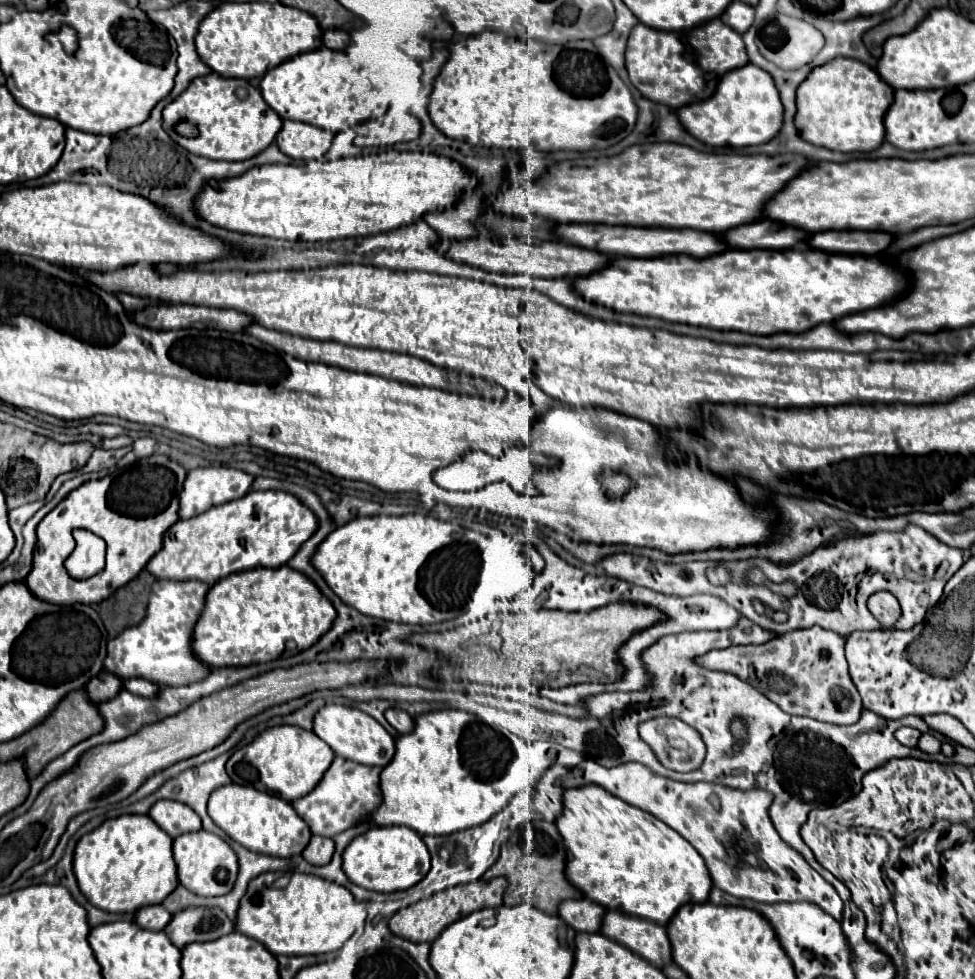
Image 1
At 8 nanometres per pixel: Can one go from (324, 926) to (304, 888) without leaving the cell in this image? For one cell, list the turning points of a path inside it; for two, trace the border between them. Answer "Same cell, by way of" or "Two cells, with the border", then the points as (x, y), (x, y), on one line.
Same cell, by way of (311, 908)

